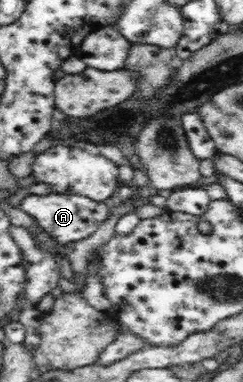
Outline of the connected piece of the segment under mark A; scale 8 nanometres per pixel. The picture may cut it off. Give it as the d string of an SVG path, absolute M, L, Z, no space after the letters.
M51 192L47 195L28 194L22 199L18 208L33 217L37 225L57 243L65 246L93 235L99 226L110 217L109 207L111 205L110 200L94 200L73 192L68 194Z

